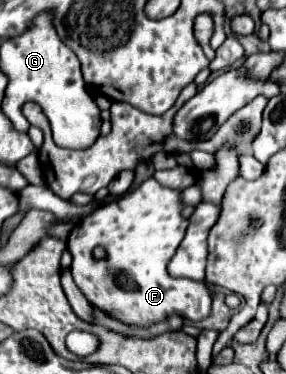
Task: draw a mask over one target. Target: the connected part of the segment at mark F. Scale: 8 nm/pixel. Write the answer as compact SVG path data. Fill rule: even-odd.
M148 178L122 200L100 206L96 212L82 218L72 228L70 238L68 238L68 250L72 254L72 266L70 266L72 278L92 306L96 306L98 310L106 312L108 316L128 326L138 326L138 328L148 328L150 324L158 320L162 322L172 314L178 314L192 322L204 320L210 314L212 300L210 300L210 292L206 284L190 280L190 278L172 278L168 274L168 262L174 256L176 248L180 246L186 224L188 224L188 220L180 216L180 210L182 206L178 200L178 190L164 188L154 178ZM98 246L106 250L104 260L94 258L94 248Z

